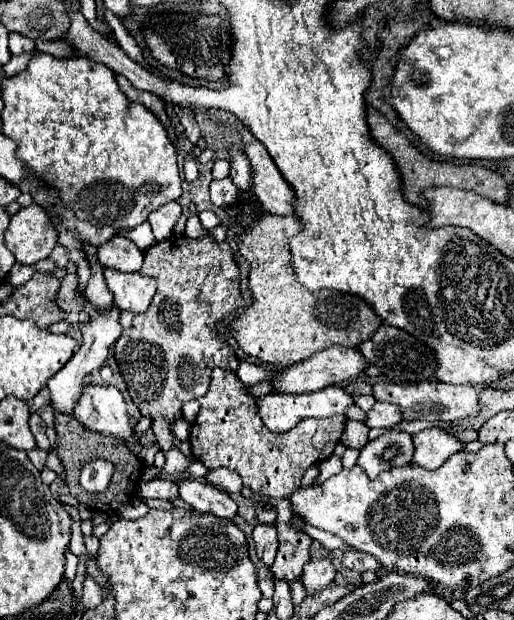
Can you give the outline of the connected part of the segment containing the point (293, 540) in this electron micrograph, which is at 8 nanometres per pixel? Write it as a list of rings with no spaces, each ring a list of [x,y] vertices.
[[[279,500],[279,504],[273,504],[277,508],[277,538],[279,538],[279,550],[277,558],[273,562],[273,576],[285,576],[285,580],[295,580],[301,576],[303,566],[309,562],[309,548],[313,538],[305,532],[293,530],[287,522],[291,520],[289,504],[285,500]]]

